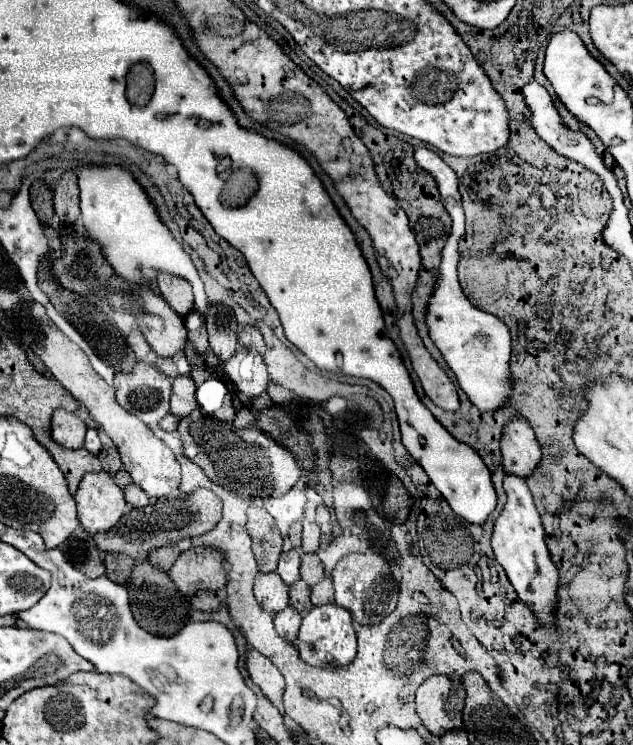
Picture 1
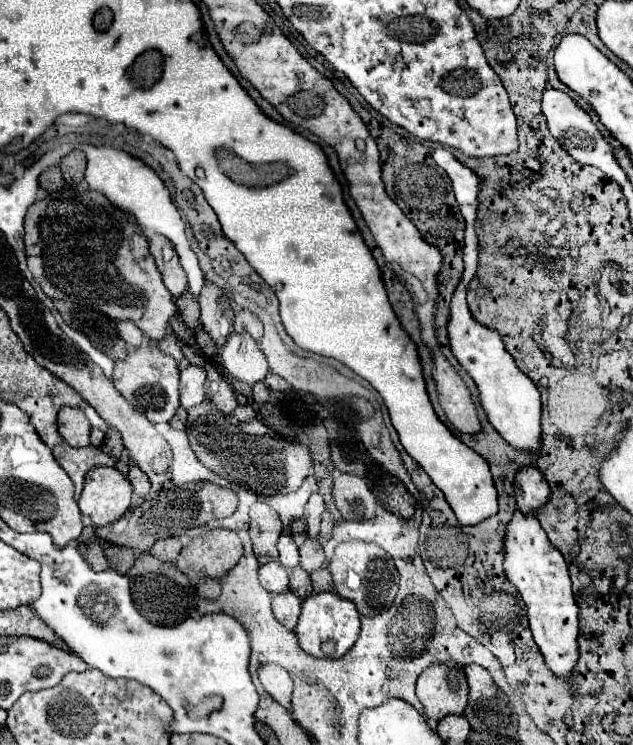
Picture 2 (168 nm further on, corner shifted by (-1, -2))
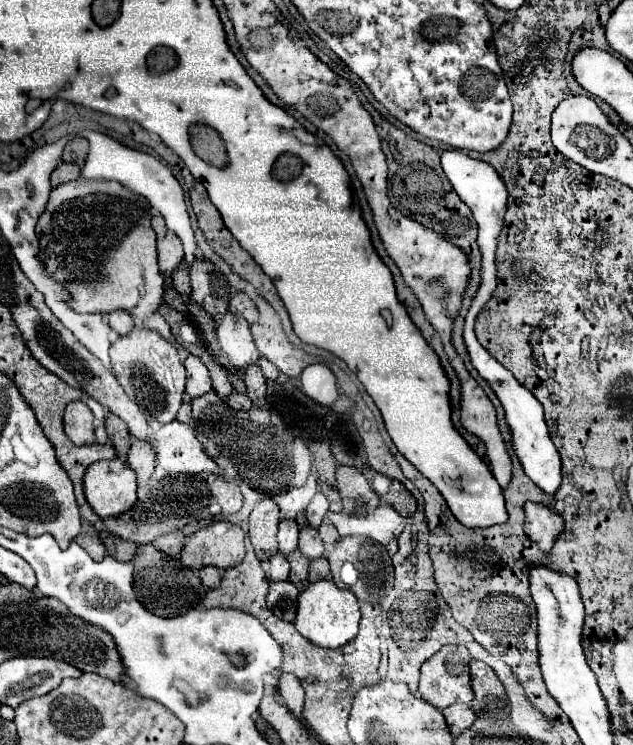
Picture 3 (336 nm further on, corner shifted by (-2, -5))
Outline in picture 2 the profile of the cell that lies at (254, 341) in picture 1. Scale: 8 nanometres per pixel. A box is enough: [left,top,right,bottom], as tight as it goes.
[234,310,262,340]

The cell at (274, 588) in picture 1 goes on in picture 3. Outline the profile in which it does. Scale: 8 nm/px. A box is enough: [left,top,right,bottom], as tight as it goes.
[267,553,289,581]

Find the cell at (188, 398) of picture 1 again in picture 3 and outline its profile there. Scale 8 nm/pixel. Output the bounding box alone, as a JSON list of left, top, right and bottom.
[185,355,211,399]

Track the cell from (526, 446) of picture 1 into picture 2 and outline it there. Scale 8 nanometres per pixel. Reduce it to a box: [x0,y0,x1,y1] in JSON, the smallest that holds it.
[514,466,550,514]

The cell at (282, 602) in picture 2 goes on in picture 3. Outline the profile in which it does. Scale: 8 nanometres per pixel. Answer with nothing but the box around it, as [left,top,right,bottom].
[267,581,299,623]

